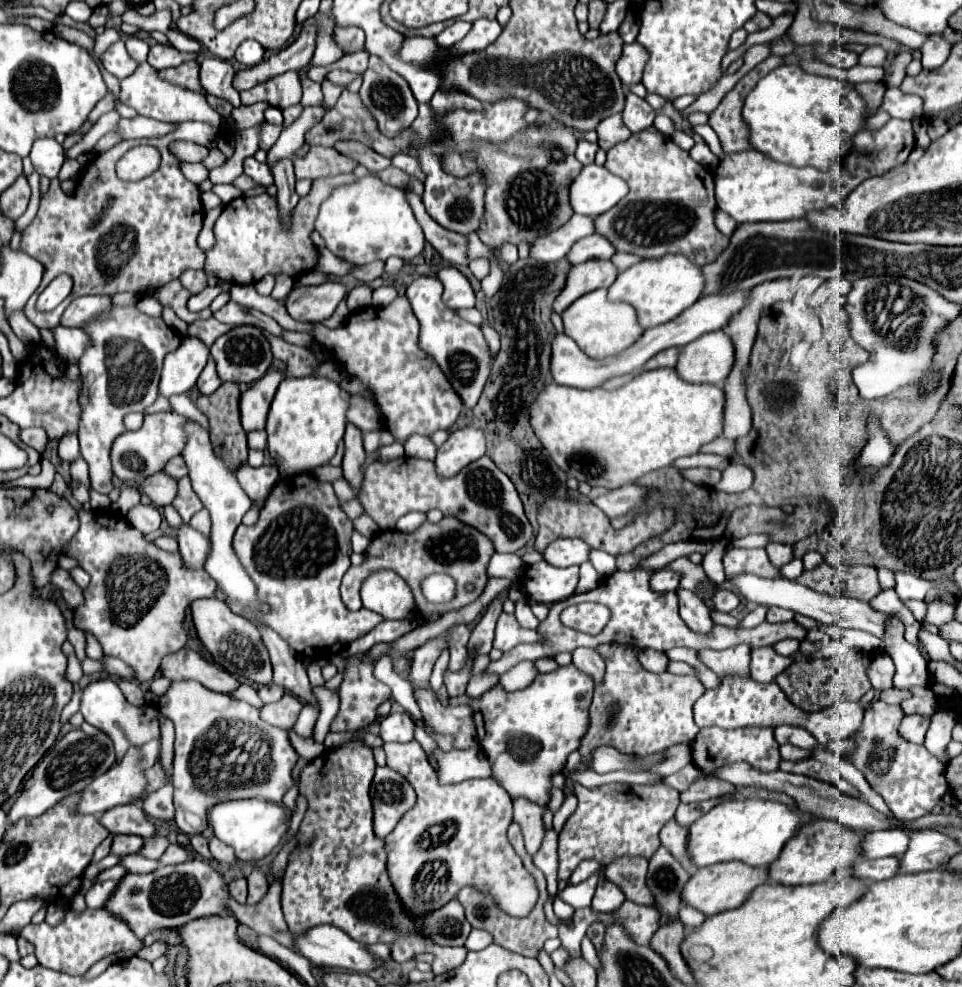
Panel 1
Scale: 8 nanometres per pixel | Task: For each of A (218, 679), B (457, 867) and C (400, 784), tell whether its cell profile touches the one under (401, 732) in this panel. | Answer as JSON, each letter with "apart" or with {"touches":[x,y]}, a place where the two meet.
{"A":"apart","B":{"touches":[397,741]},"C":"apart"}

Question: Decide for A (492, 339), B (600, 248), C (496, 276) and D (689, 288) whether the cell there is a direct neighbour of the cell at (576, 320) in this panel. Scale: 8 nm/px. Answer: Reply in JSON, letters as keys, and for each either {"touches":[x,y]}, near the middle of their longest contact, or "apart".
{"A":"apart","B":"apart","C":"apart","D":{"touches":[630,305]}}

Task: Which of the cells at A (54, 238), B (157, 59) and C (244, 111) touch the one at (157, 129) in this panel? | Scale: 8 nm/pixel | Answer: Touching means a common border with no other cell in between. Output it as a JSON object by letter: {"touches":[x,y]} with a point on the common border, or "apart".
{"A":{"touches":[165,133]},"B":"apart","C":"apart"}

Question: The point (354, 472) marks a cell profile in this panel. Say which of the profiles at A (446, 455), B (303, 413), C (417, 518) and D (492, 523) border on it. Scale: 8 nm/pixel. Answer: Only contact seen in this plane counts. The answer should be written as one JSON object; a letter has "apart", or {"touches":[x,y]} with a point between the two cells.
{"A":"apart","B":{"touches":[344,433]},"C":"apart","D":{"touches":[362,482]}}

